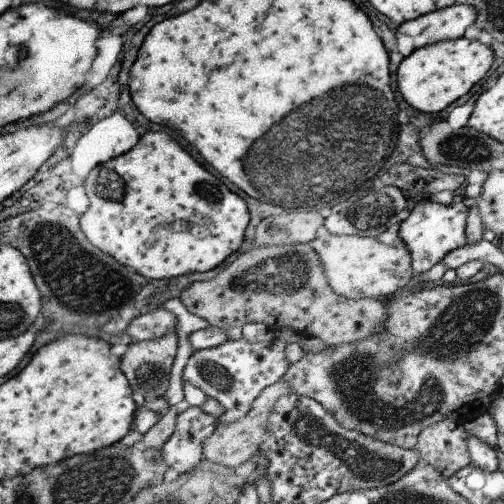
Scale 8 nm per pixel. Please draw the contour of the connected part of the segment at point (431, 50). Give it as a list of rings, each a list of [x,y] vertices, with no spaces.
[[[465,37],[440,41],[419,49],[415,49],[400,62],[396,82],[405,102],[420,112],[440,112],[448,108],[452,102],[468,94],[468,90],[486,76],[494,60],[494,52],[488,45],[480,44]]]

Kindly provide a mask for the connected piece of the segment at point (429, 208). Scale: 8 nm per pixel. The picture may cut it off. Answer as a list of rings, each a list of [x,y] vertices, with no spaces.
[[[434,200],[421,202],[410,211],[408,218],[400,225],[398,233],[411,252],[411,267],[414,275],[430,270],[432,265],[442,262],[448,253],[466,244],[466,236],[464,236],[466,214],[468,214],[468,206],[462,202],[445,206]]]

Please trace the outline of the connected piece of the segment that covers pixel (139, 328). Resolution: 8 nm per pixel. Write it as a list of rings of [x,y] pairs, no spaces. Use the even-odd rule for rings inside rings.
[[[162,306],[145,315],[133,314],[123,335],[129,342],[149,341],[162,338],[171,329],[177,330],[177,318]]]

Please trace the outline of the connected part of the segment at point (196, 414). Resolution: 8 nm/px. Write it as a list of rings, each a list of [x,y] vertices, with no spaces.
[[[184,406],[176,417],[175,429],[171,438],[161,448],[162,460],[167,469],[170,468],[182,476],[196,470],[204,459],[203,442],[216,430],[217,425],[218,420],[204,413],[200,407]]]

